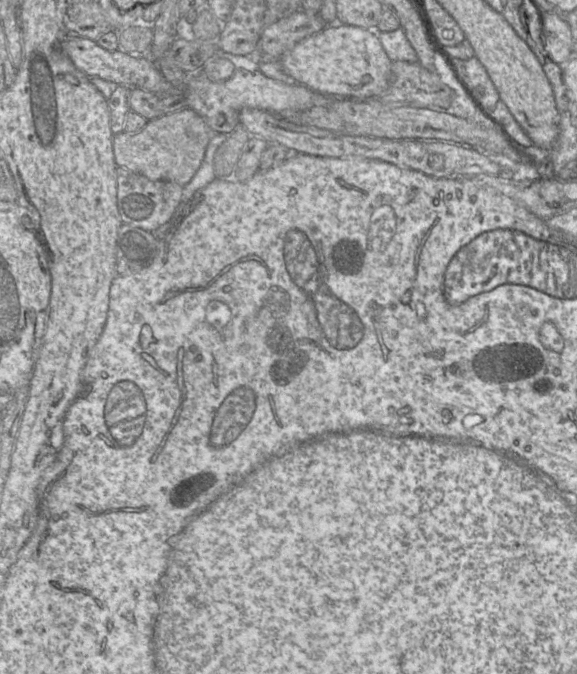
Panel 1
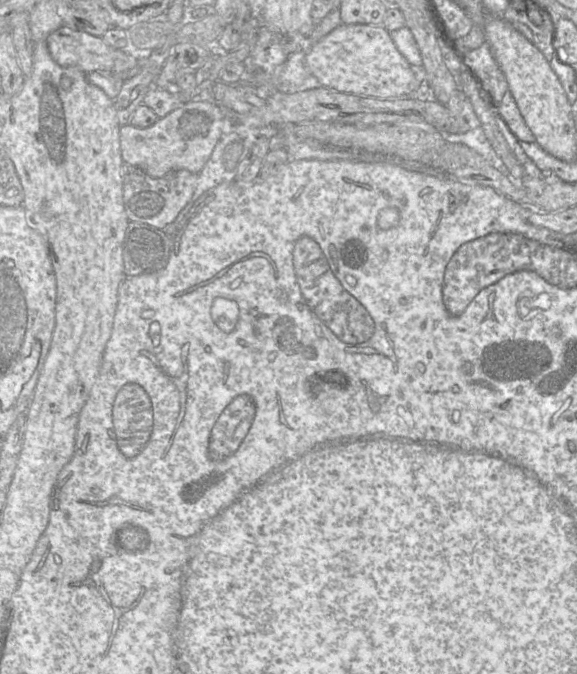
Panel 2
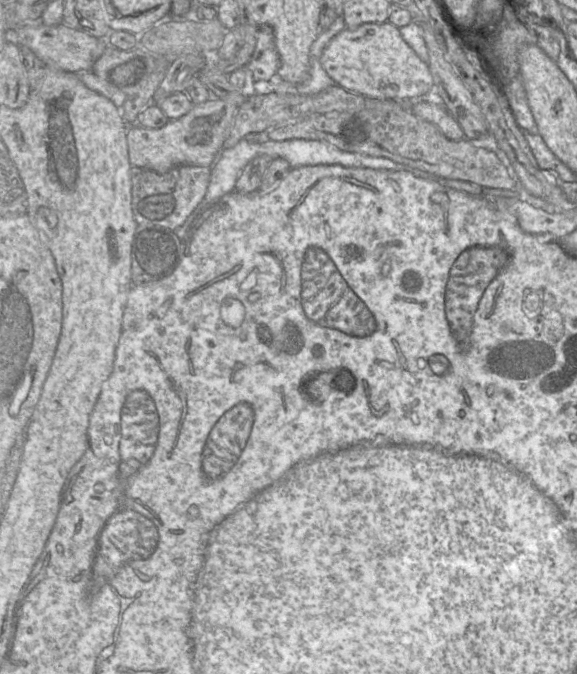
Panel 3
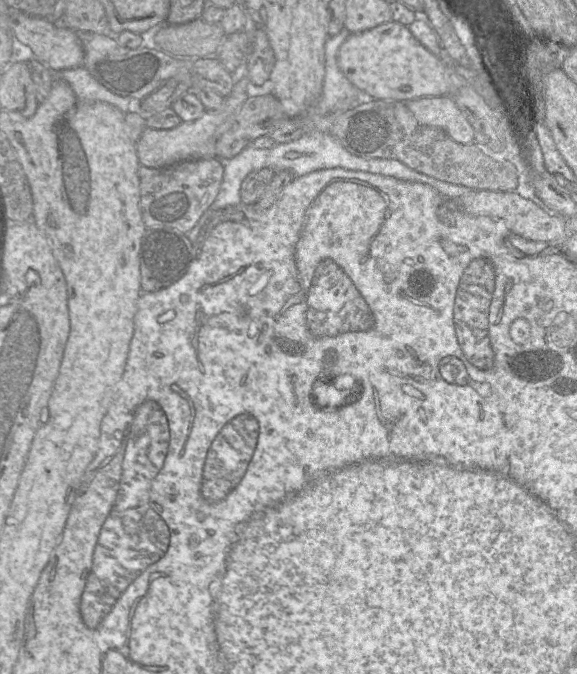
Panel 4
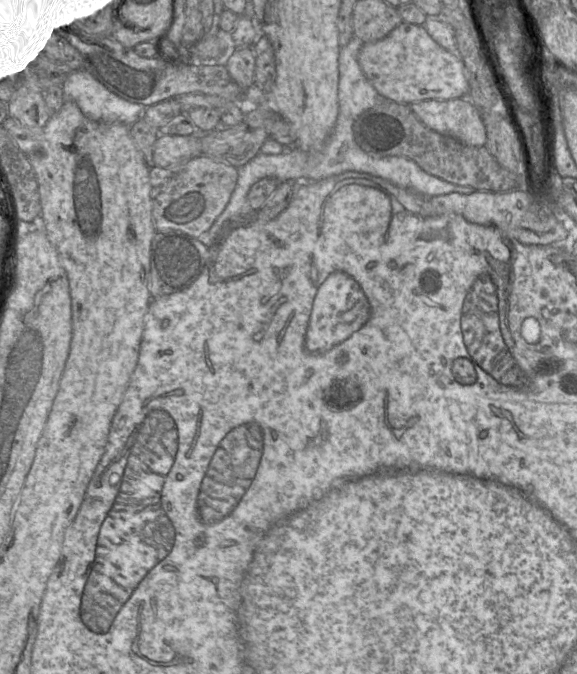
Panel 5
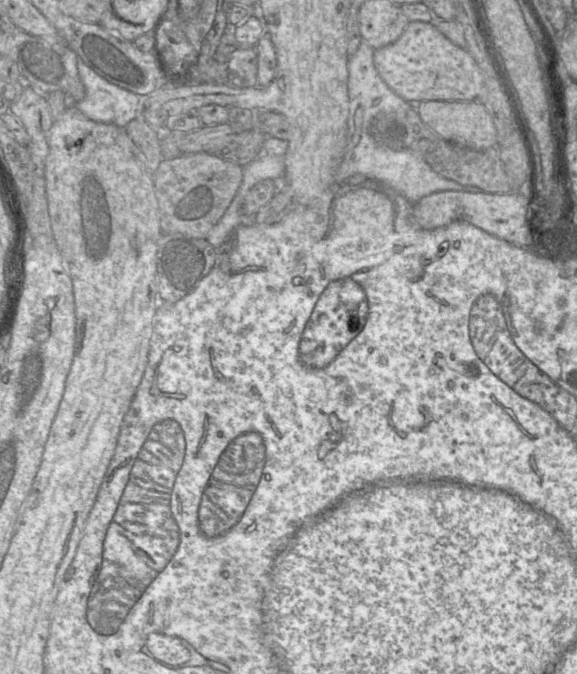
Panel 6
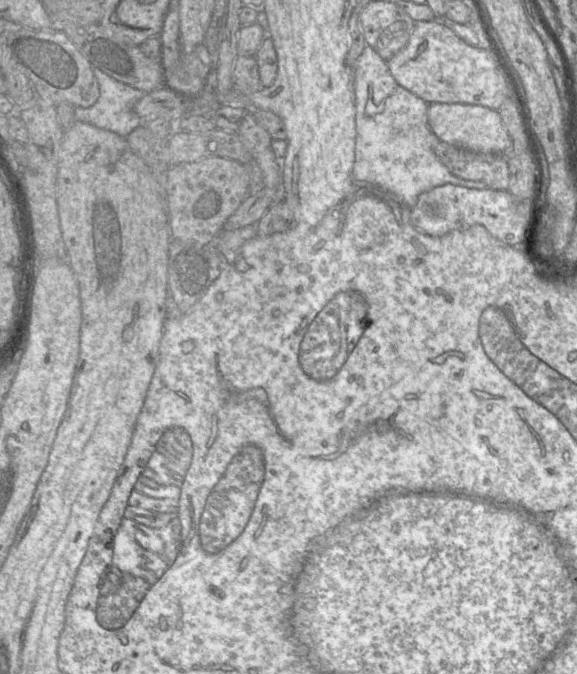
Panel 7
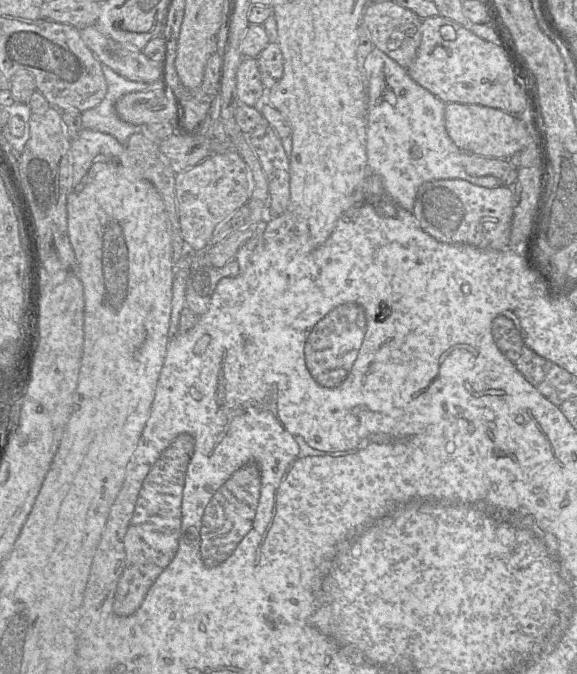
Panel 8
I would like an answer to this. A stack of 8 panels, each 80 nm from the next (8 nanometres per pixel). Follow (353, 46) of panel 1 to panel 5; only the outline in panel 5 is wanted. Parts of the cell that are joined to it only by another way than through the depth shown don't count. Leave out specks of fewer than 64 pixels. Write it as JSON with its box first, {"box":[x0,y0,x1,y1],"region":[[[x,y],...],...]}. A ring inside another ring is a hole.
{"box":[358,22,469,103],"region":[[[402,22],[385,38],[365,42],[358,54],[358,63],[379,94],[398,103],[467,97],[469,83],[462,59],[450,52],[427,33],[422,25]]]}

